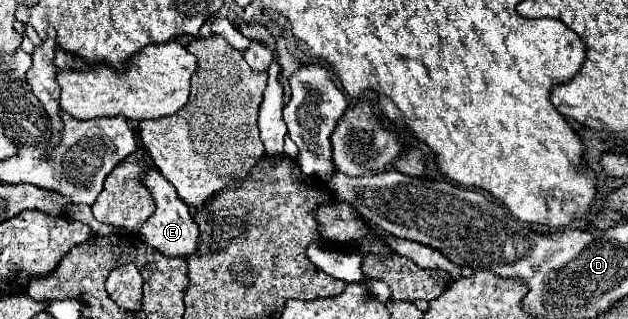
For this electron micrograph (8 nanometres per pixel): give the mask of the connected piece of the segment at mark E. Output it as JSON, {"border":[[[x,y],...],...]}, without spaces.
{"border":[[[149,170],[147,176],[143,176],[143,184],[149,188],[149,192],[155,198],[155,212],[153,216],[143,224],[143,230],[139,230],[141,238],[157,248],[161,254],[165,256],[181,256],[181,258],[189,258],[191,254],[195,254],[197,246],[199,246],[199,226],[193,220],[193,214],[189,210],[189,206],[177,196],[177,190],[157,172],[157,170]]]}

